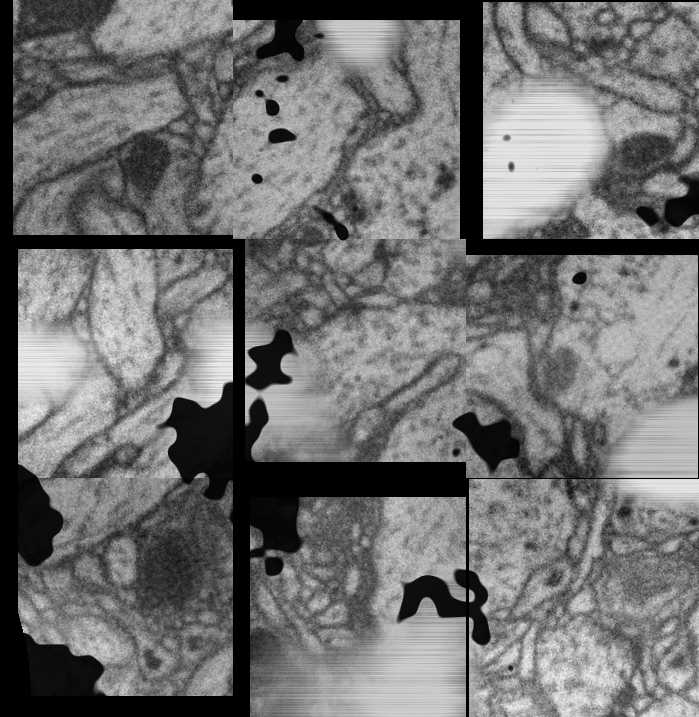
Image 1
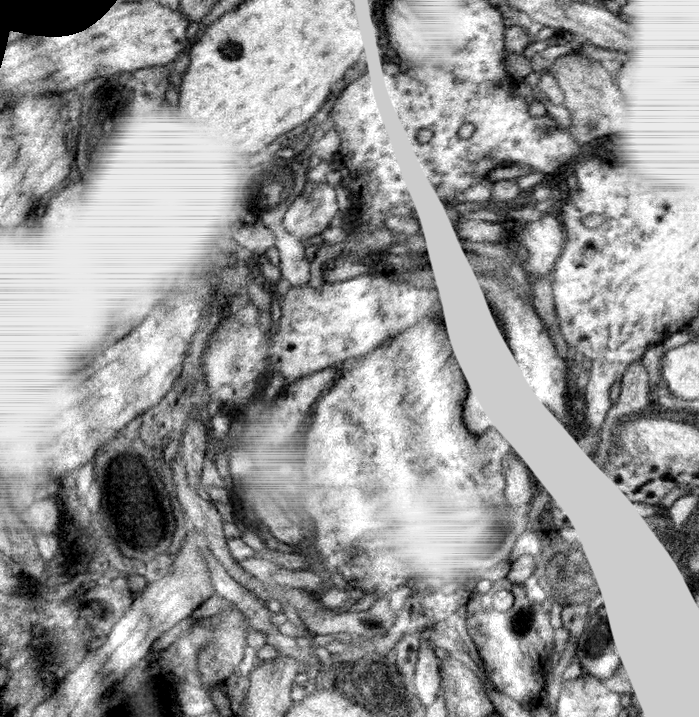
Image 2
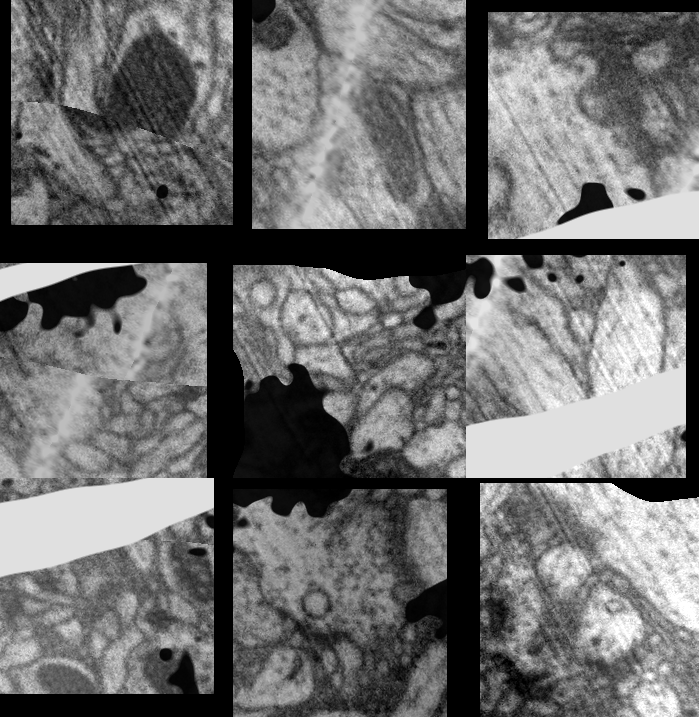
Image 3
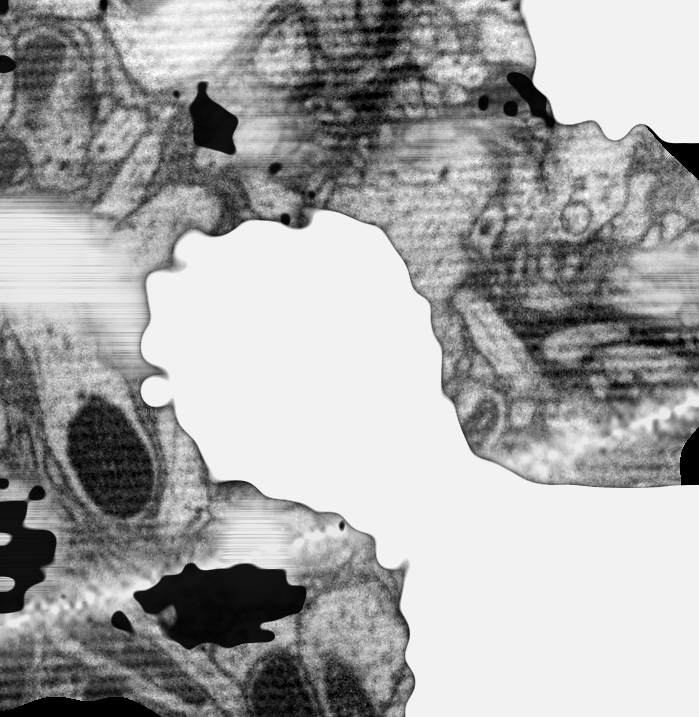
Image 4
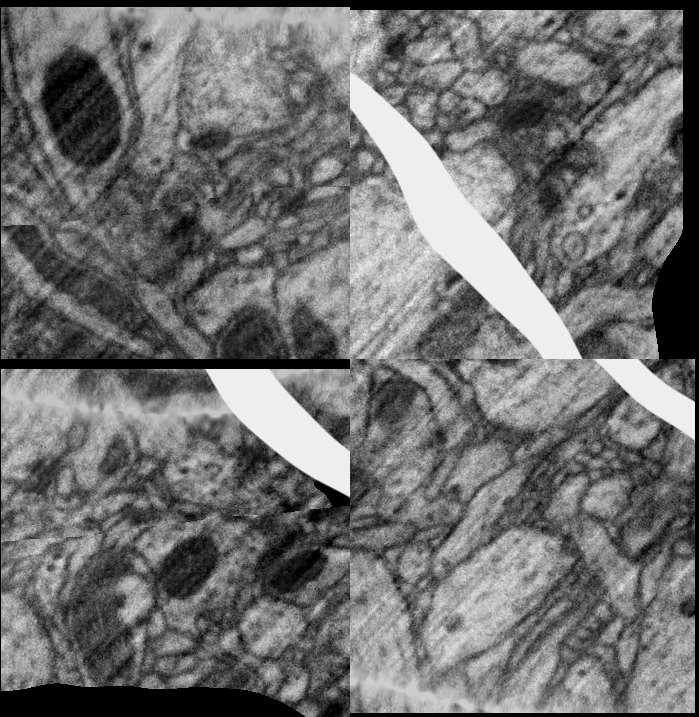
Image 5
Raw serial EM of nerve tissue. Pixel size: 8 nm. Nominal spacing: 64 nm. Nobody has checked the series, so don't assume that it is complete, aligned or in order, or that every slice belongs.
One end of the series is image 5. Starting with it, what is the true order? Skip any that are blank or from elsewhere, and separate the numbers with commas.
5, 4, 3, 2, 1

